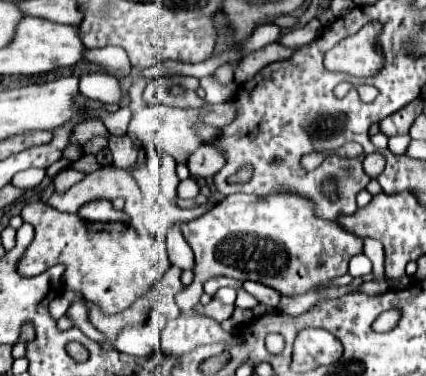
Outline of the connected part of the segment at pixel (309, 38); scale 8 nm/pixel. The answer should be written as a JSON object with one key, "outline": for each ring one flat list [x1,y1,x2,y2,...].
{"outline":[[314,19,305,26,305,28,295,28,287,34,283,34,279,38,279,44,285,44,285,46,303,46,307,42,312,42,321,34,322,26,318,19]]}

